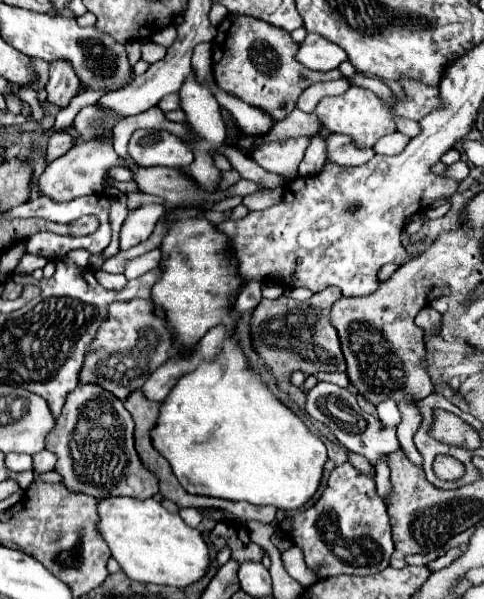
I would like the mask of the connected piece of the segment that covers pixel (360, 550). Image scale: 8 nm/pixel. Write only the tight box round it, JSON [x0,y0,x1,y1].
[288,463,394,579]

